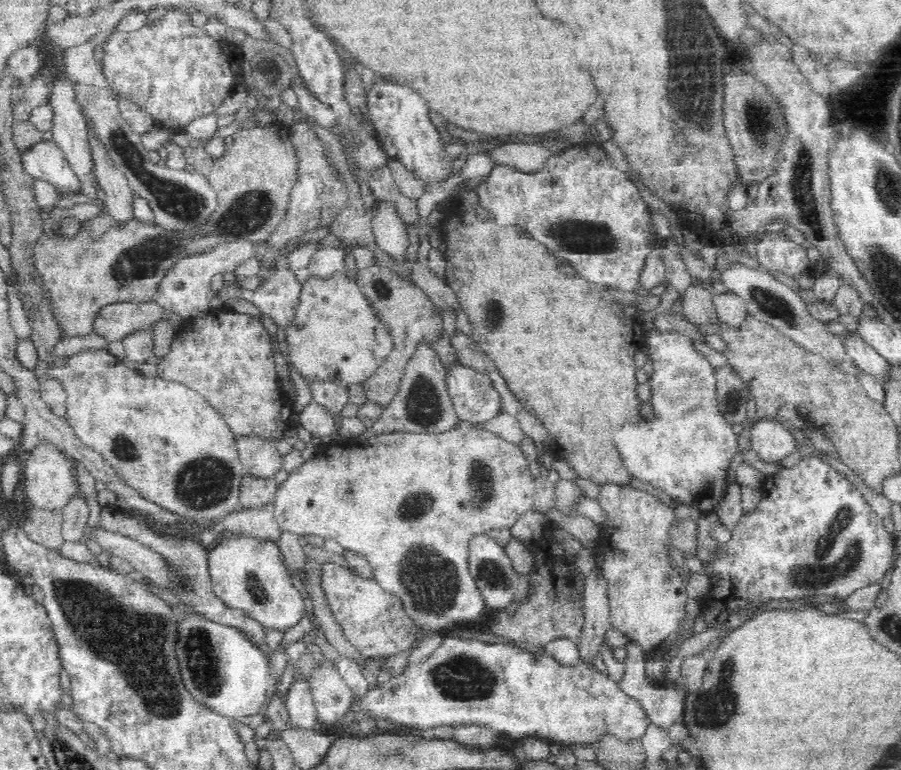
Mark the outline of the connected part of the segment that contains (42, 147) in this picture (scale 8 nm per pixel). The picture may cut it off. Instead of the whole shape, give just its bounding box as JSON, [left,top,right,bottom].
[23,141,80,191]

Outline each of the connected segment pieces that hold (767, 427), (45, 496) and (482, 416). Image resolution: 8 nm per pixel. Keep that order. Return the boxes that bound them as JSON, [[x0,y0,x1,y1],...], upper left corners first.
[[750,418,796,464],[20,444,79,513],[447,364,500,423]]

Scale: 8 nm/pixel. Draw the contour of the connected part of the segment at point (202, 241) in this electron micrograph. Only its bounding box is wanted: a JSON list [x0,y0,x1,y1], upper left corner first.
[32,119,300,338]

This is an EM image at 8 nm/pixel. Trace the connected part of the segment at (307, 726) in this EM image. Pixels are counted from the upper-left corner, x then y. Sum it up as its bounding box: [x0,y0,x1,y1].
[285,682,317,730]

